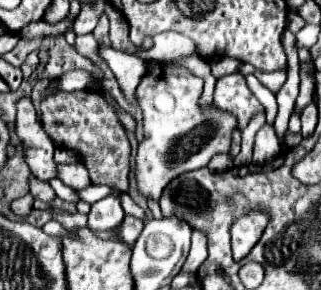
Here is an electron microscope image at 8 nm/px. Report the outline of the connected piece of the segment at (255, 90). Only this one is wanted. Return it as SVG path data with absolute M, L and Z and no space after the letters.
M249 74L245 78L248 87L266 110L266 123L272 125L278 111L275 95L262 85L254 74Z

